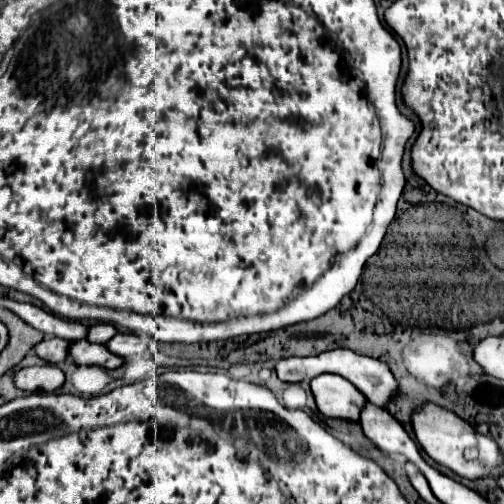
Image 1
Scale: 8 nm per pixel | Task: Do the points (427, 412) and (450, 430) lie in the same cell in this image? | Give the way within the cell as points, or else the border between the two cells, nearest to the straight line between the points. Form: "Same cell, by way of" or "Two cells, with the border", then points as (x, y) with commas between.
Same cell, by way of (438, 420)

